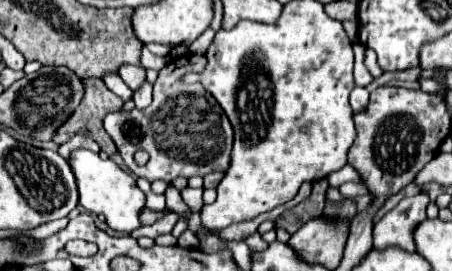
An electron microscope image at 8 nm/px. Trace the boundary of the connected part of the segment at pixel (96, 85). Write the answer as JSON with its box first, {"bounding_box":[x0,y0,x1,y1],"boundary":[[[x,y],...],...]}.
{"bounding_box":[54,78,122,156],"boundary":[[[88,78],[82,82],[86,86],[86,94],[84,94],[80,106],[74,110],[74,114],[54,134],[54,142],[64,144],[74,134],[84,134],[84,136],[94,138],[108,156],[114,156],[118,150],[116,150],[116,144],[112,142],[112,138],[108,138],[108,134],[102,126],[102,120],[108,112],[120,110],[122,100],[112,90],[108,90],[104,80],[100,80],[100,78]]]}

